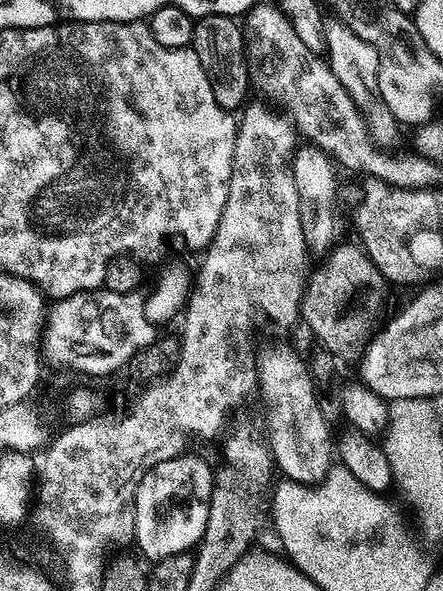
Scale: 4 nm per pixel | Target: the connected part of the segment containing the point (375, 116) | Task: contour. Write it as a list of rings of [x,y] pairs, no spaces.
[[[327,20],[324,37],[327,39],[325,56],[328,58],[332,75],[336,75],[336,79],[340,79],[344,91],[348,91],[348,95],[352,97],[352,103],[356,103],[366,124],[370,140],[379,150],[393,150],[393,145],[398,141],[400,122],[396,119],[396,115],[392,115],[392,111],[388,111],[388,103],[384,103],[384,95],[380,95],[382,54],[379,53],[373,40],[367,39],[363,34],[353,33],[345,20]]]

